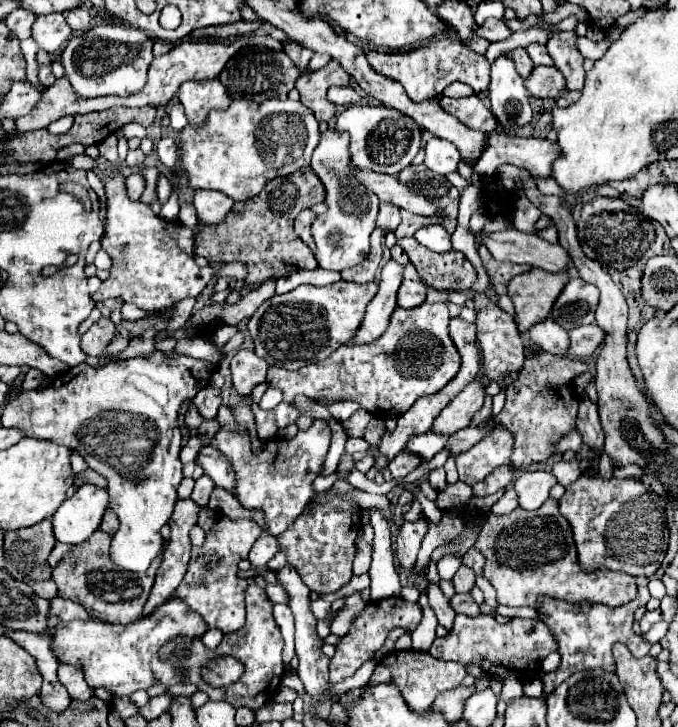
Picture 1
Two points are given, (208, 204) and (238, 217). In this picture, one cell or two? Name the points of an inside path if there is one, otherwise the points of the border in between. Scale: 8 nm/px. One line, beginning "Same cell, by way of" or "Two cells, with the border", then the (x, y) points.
Two cells, with the border (195, 255), (195, 236), (205, 226), (221, 223), (235, 202)

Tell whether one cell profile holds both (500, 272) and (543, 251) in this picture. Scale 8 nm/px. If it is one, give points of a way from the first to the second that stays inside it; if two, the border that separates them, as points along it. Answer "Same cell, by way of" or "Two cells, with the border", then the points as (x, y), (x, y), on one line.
Two cells, with the border (481, 246), (486, 246), (487, 250), (491, 253), (491, 258), (496, 259), (496, 261), (523, 264), (525, 266), (530, 266), (531, 268)

